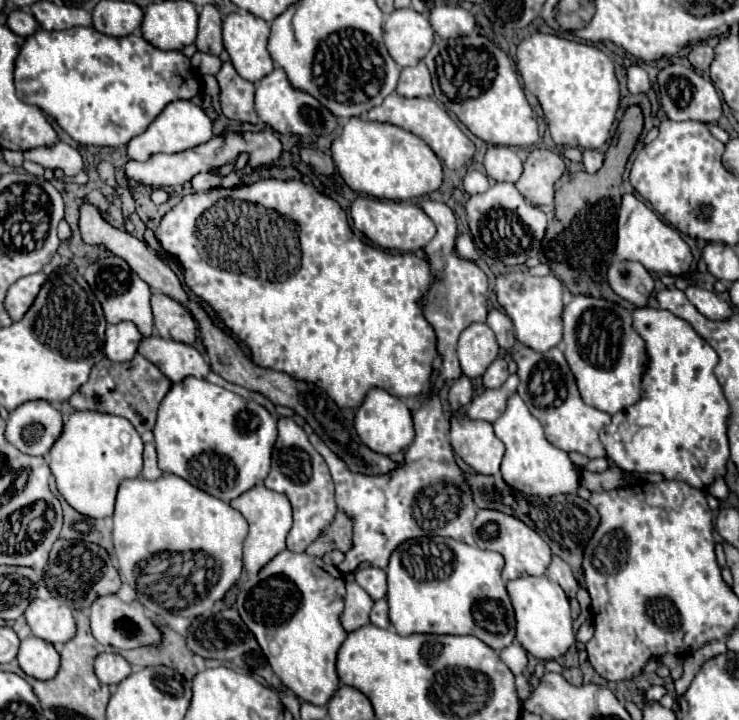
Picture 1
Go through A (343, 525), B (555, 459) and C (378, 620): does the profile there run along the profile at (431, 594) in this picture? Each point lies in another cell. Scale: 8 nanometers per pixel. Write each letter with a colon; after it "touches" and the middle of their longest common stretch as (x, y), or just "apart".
A: apart
B: apart
C: touches (388, 612)

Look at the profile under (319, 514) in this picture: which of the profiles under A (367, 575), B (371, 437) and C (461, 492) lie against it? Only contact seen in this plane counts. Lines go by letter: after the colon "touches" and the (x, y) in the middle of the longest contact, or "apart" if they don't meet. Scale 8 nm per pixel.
A: apart
B: apart
C: touches (328, 470)

